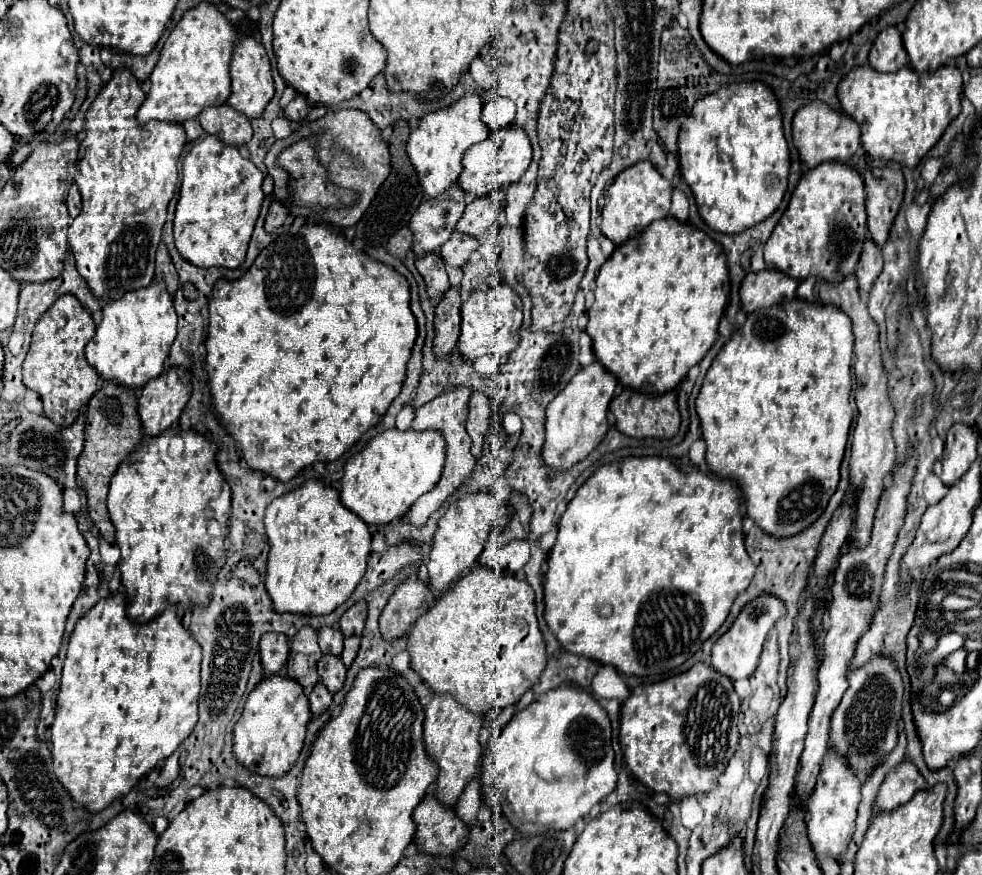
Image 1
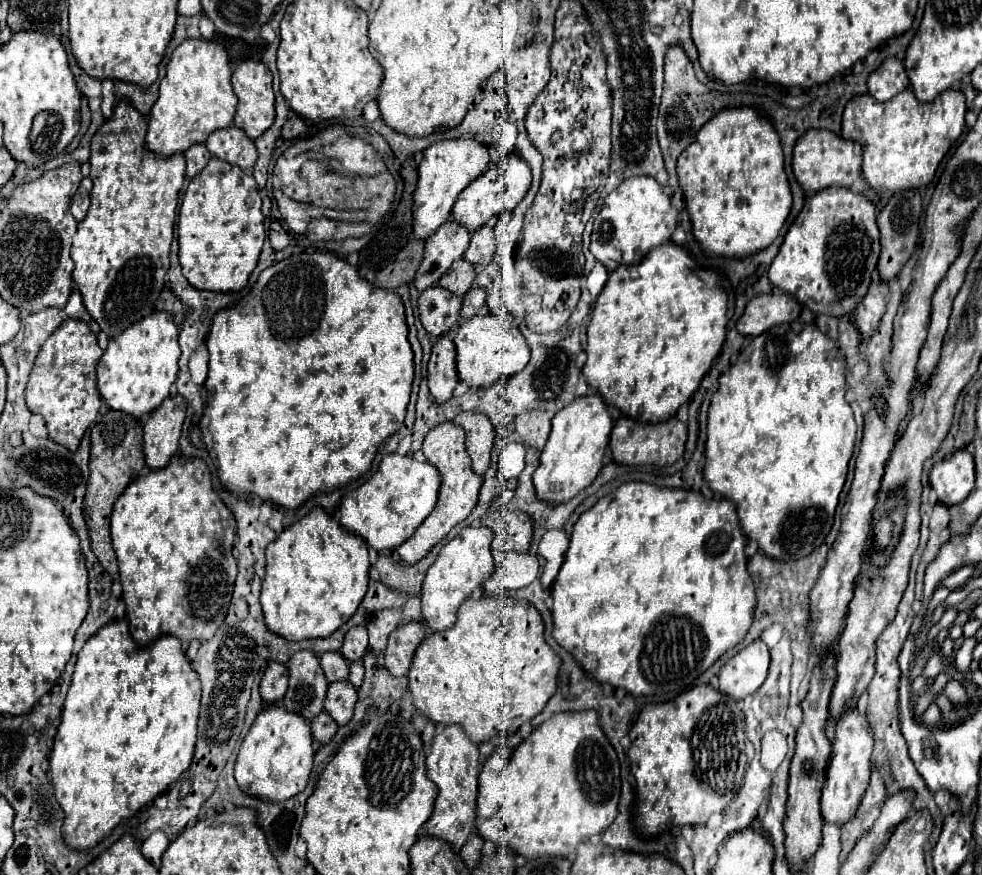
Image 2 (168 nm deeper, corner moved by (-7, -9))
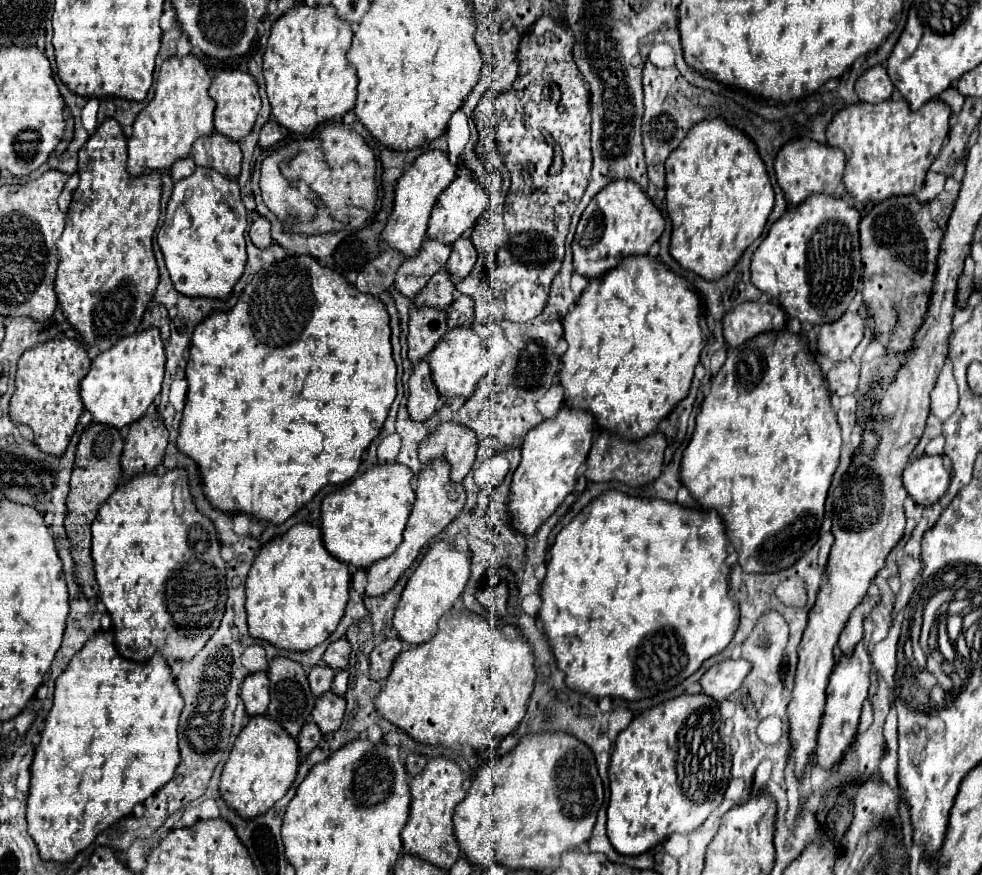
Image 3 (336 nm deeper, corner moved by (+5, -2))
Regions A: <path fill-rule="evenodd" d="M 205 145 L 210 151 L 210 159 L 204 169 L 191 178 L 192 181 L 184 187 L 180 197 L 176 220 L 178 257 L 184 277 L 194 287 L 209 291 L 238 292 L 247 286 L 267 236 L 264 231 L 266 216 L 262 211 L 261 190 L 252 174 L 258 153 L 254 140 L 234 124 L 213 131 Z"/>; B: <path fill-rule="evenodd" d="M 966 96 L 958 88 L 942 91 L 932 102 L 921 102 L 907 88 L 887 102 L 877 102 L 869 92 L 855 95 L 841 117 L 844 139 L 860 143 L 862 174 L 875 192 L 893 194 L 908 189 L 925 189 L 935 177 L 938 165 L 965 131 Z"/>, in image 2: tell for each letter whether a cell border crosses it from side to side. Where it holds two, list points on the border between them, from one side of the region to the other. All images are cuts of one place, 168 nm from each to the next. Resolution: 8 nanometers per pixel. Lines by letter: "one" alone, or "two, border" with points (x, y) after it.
A: two, border (211, 155), (213, 154), (232, 165), (251, 171)
B: one

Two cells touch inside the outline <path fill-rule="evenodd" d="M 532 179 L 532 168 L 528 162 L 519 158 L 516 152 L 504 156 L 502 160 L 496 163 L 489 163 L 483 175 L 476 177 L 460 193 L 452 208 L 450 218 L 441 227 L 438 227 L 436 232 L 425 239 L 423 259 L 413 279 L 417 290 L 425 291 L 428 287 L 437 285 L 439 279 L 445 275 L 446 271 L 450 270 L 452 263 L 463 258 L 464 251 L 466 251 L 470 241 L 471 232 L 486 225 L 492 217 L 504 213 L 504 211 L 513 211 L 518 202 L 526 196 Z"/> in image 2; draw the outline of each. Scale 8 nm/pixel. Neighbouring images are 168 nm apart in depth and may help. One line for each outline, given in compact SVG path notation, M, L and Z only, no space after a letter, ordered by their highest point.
M516 152L504 156L502 160L496 163L489 163L483 175L476 177L467 185L458 196L456 204L452 208L451 216L458 223L467 227L468 231L475 231L478 227L486 225L492 217L504 213L504 211L513 211L518 202L526 196L532 179L532 168L528 162L519 158Z
M452 216L425 239L425 248L420 268L413 283L417 290L425 291L437 285L439 279L450 270L452 263L463 258L471 232Z

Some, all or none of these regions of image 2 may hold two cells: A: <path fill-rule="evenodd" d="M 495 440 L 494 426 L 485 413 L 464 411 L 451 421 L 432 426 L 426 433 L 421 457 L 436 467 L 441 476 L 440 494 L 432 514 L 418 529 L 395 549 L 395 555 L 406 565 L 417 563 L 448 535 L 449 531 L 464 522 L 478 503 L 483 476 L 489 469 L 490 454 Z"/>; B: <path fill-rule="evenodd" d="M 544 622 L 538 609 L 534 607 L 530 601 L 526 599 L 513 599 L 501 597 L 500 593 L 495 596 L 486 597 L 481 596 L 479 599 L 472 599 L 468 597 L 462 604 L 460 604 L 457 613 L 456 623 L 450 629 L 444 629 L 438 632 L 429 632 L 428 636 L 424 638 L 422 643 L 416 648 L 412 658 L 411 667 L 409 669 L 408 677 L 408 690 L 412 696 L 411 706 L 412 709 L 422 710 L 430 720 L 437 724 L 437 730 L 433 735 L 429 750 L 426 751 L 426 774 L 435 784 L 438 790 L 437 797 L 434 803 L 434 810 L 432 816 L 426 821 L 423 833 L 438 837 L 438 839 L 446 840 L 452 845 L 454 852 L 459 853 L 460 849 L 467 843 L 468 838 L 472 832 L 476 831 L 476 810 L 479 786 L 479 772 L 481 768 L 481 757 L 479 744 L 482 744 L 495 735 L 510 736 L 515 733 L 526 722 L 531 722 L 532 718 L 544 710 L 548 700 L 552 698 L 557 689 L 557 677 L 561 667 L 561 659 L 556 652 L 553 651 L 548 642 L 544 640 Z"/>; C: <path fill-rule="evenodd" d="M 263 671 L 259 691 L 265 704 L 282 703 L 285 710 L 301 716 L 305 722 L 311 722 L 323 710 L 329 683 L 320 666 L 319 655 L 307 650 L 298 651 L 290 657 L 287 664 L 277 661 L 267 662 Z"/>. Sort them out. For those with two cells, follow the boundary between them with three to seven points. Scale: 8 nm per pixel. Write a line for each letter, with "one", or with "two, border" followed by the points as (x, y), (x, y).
A: two, border (454, 420), (457, 425), (464, 429), (466, 450), (471, 459), (472, 469), (482, 476)
B: two, border (437, 724), (459, 724), (469, 737), (478, 744)
C: two, border (287, 664), (288, 683), (281, 700), (282, 702)

